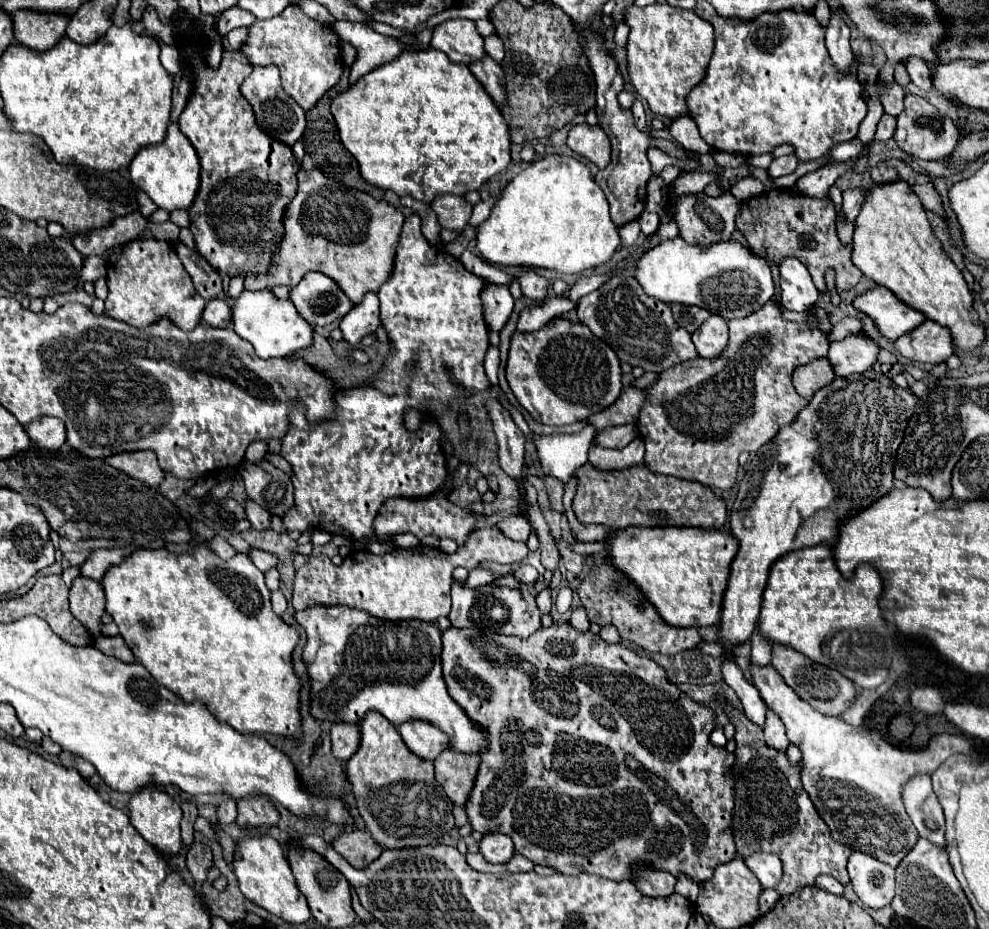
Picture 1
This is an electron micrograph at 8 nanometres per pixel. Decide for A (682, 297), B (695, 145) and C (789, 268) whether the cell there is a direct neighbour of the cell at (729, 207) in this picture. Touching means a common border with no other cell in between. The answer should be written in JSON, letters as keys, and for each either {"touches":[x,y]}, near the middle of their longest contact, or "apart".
{"A":{"touches":[702,245]},"B":"apart","C":"apart"}

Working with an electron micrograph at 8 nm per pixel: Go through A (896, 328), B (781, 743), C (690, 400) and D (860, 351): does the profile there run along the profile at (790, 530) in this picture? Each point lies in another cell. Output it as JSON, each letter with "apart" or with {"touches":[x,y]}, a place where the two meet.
{"A":"apart","B":{"touches":[764,716]},"C":{"touches":[781,427]},"D":{"touches":[857,373]}}

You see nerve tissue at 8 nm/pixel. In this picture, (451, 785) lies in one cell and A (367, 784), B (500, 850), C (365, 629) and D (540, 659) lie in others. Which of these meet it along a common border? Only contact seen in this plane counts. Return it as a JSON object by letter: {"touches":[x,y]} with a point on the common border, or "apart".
{"A":{"touches":[440,785]},"B":"apart","C":{"touches":[462,753]},"D":{"touches":[476,781]}}

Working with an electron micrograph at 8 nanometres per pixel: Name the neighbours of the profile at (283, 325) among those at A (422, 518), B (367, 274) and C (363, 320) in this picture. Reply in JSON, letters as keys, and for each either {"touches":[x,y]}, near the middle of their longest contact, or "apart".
{"A":"apart","B":{"touches":[259,289]},"C":"apart"}

